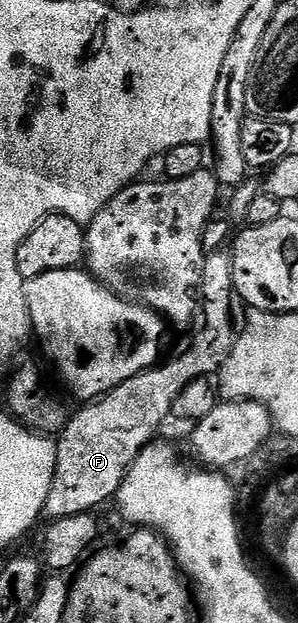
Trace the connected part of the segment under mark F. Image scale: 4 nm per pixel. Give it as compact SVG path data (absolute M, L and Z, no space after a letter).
M213 251L205 258L203 275L199 297L203 305L203 317L205 313L205 326L193 337L193 342L186 347L185 353L178 355L174 361L166 360L152 369L143 371L127 383L119 383L110 393L98 397L80 406L81 410L70 416L67 427L61 430L56 438L57 466L55 467L55 479L51 483L51 491L47 491L47 503L44 516L49 521L58 521L64 517L74 517L80 513L93 513L105 500L116 498L119 487L125 482L125 476L129 468L135 463L135 459L146 447L153 444L161 424L170 420L173 412L173 404L182 395L183 389L195 379L200 377L213 377L223 363L235 351L235 343L239 339L241 330L245 328L247 306L242 301L239 291L235 287L235 271L233 270L233 254L229 251Z

